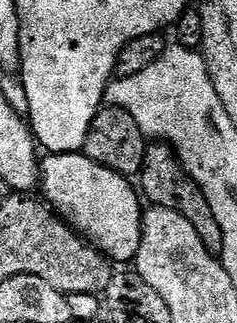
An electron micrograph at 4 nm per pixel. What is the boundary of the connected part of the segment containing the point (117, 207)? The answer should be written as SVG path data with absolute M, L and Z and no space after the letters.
M77 152L47 154L41 160L41 192L60 220L67 221L108 261L127 266L139 252L143 233L141 196L136 185L120 172L109 170Z

